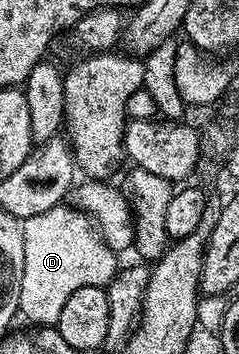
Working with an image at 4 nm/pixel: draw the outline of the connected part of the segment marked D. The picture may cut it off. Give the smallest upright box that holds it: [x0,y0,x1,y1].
[18,205,120,327]

